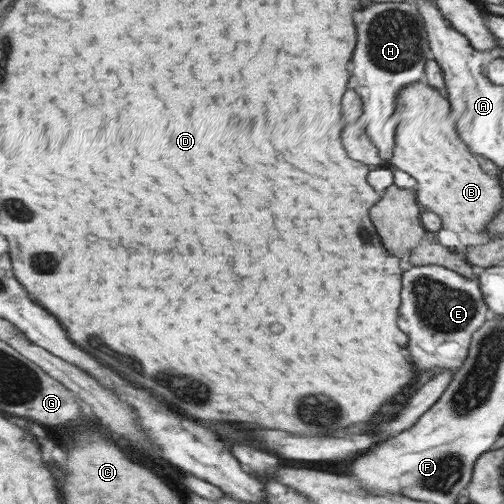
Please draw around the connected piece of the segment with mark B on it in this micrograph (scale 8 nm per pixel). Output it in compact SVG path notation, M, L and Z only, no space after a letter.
M424 80L417 81L401 88L393 113L397 113L399 122L395 130L392 168L415 179L419 206L437 214L441 228L454 232L463 246L490 242L493 237L489 237L484 229L503 205L501 186L477 166L467 145L457 138L457 132L449 122L447 100Z

